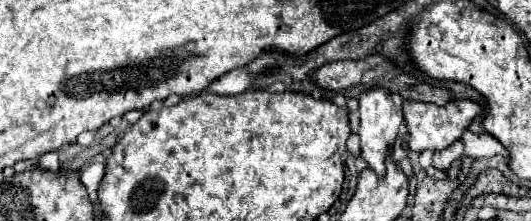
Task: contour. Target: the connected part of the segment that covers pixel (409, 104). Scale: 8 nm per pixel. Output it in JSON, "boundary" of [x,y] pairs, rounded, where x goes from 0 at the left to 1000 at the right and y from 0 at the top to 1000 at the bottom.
{"boundary":[[[849,443],[838,480],[823,471],[797,471],[778,452],[759,452],[759,516],[763,516],[763,570],[766,570],[766,670],[778,688],[797,679],[834,679],[849,643],[864,633],[876,597],[876,579],[887,561],[887,543],[906,516],[906,480],[891,452],[864,452]]]}

